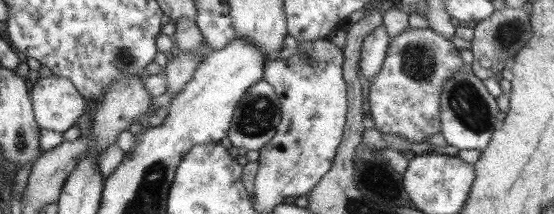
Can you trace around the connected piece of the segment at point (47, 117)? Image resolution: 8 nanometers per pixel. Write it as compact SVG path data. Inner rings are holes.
M50 75L30 83L32 112L39 129L65 132L90 103L83 98L70 80Z

